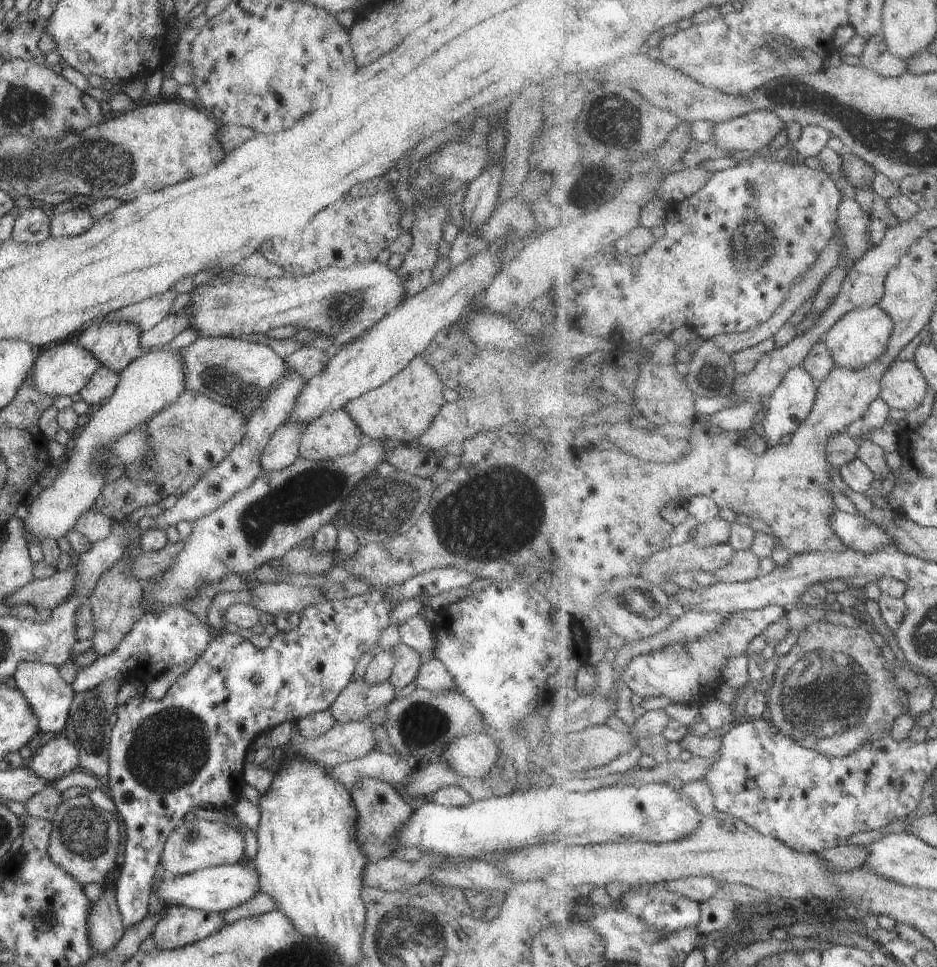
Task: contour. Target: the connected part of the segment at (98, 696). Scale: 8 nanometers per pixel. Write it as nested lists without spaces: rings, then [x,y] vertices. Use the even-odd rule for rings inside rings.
[[[108,679],[101,682],[98,686],[85,690],[81,693],[75,693],[68,713],[68,720],[62,730],[62,734],[75,744],[79,752],[79,770],[97,777],[99,780],[105,780],[109,773],[109,746],[110,716],[115,712],[116,695],[124,682],[118,679]]]

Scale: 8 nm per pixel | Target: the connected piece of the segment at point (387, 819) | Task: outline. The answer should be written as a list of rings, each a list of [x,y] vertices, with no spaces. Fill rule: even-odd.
[[[370,777],[361,778],[350,789],[359,817],[357,820],[357,841],[368,861],[396,855],[398,848],[395,838],[405,820],[413,815],[417,804],[402,796],[400,788],[386,781]]]

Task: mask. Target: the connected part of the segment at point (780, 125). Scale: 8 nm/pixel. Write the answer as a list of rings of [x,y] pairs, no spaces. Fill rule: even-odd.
[[[758,111],[717,124],[714,143],[729,151],[760,153],[784,139],[787,122],[775,112]]]

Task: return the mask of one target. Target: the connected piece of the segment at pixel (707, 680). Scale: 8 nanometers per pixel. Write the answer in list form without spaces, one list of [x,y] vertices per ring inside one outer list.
[[[770,605],[763,609],[725,614],[725,621],[719,626],[717,633],[708,635],[697,641],[676,643],[675,645],[652,651],[650,654],[645,654],[648,656],[646,662],[636,662],[636,660],[642,658],[642,655],[637,656],[629,663],[627,671],[625,672],[624,681],[635,694],[640,695],[643,698],[648,696],[662,698],[662,696],[666,696],[671,699],[672,703],[694,703],[700,708],[704,703],[707,703],[706,699],[708,699],[708,703],[710,703],[717,698],[716,694],[718,694],[718,690],[720,690],[722,683],[725,682],[724,670],[726,670],[730,658],[747,655],[748,650],[750,650],[750,644],[756,640],[756,636],[760,636],[760,634],[764,635],[771,624],[777,623],[784,615],[786,615],[787,610],[787,608],[780,605]]]

